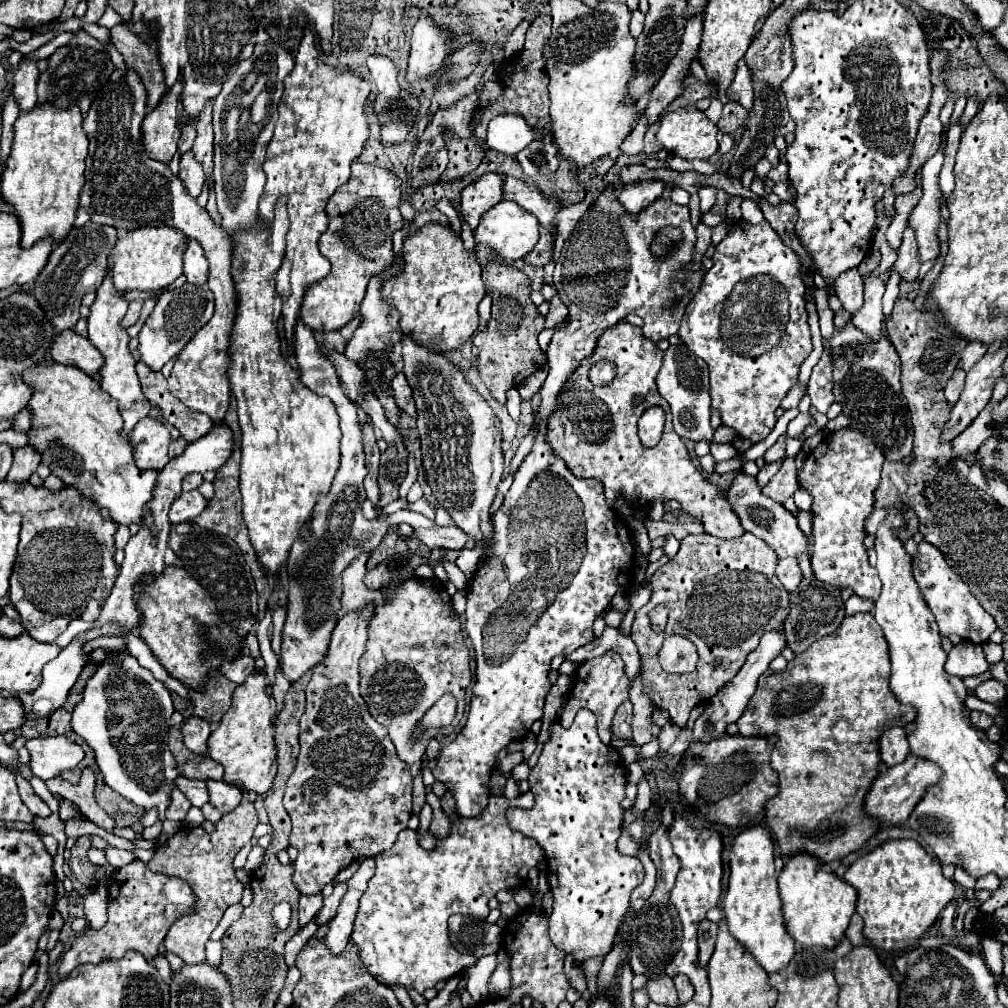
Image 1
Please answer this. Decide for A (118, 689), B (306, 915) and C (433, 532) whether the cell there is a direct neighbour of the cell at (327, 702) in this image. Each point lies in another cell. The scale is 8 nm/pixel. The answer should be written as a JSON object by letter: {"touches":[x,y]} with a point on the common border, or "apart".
{"A":"apart","B":{"touches":[310,894]},"C":{"touches":[329,642]}}

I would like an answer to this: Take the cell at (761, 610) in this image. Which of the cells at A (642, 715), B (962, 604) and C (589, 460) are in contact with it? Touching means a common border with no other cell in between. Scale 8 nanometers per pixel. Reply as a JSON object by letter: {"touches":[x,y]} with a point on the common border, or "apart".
{"A":{"touches":[643,690]},"B":"apart","C":{"touches":[723,538]}}

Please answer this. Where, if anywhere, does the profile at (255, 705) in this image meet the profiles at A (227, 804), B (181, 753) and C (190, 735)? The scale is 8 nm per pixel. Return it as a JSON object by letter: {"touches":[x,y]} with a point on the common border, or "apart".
{"A":{"touches":[232,784]},"B":{"touches":[219,763]},"C":{"touches":[208,739]}}

